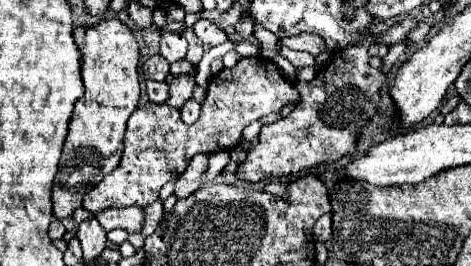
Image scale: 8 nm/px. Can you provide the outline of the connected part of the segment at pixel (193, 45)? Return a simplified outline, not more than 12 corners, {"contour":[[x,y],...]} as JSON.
{"contour":[[186,29],[186,61],[198,65],[202,59],[202,41],[192,29]]}

